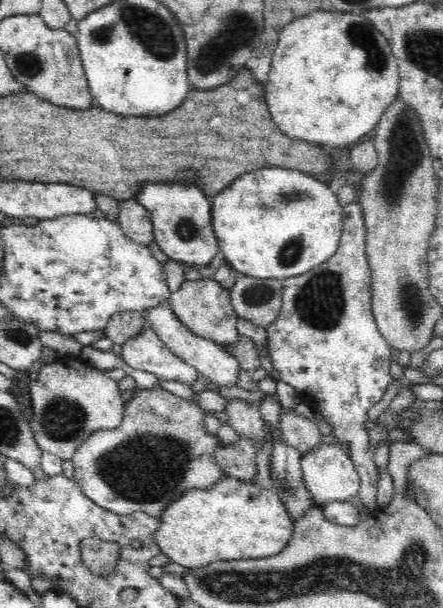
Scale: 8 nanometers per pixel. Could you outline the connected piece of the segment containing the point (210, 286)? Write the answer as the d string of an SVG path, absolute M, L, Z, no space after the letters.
M213 277L184 281L180 289L171 293L169 301L181 325L185 325L198 337L208 339L221 346L238 341L237 319L239 315L231 304L231 291L220 285Z

